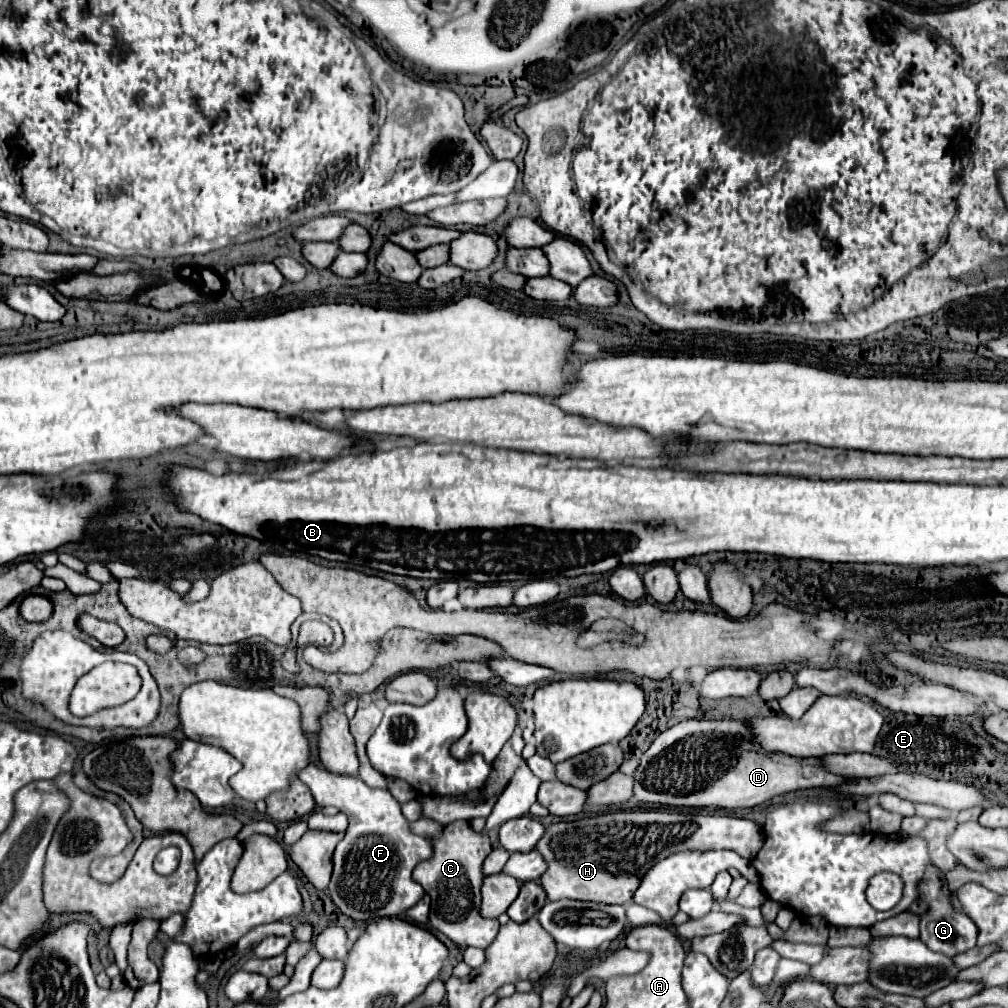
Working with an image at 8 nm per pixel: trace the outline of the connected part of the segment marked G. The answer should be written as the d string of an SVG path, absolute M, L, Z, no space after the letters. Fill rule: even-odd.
M930 867L924 875L924 881L920 885L920 897L930 905L928 913L922 915L920 921L920 939L938 953L946 953L948 957L956 957L958 953L964 953L968 949L976 947L976 939L978 939L978 929L974 925L972 919L956 913L950 905L950 889L946 885L946 879L942 875L940 869Z

